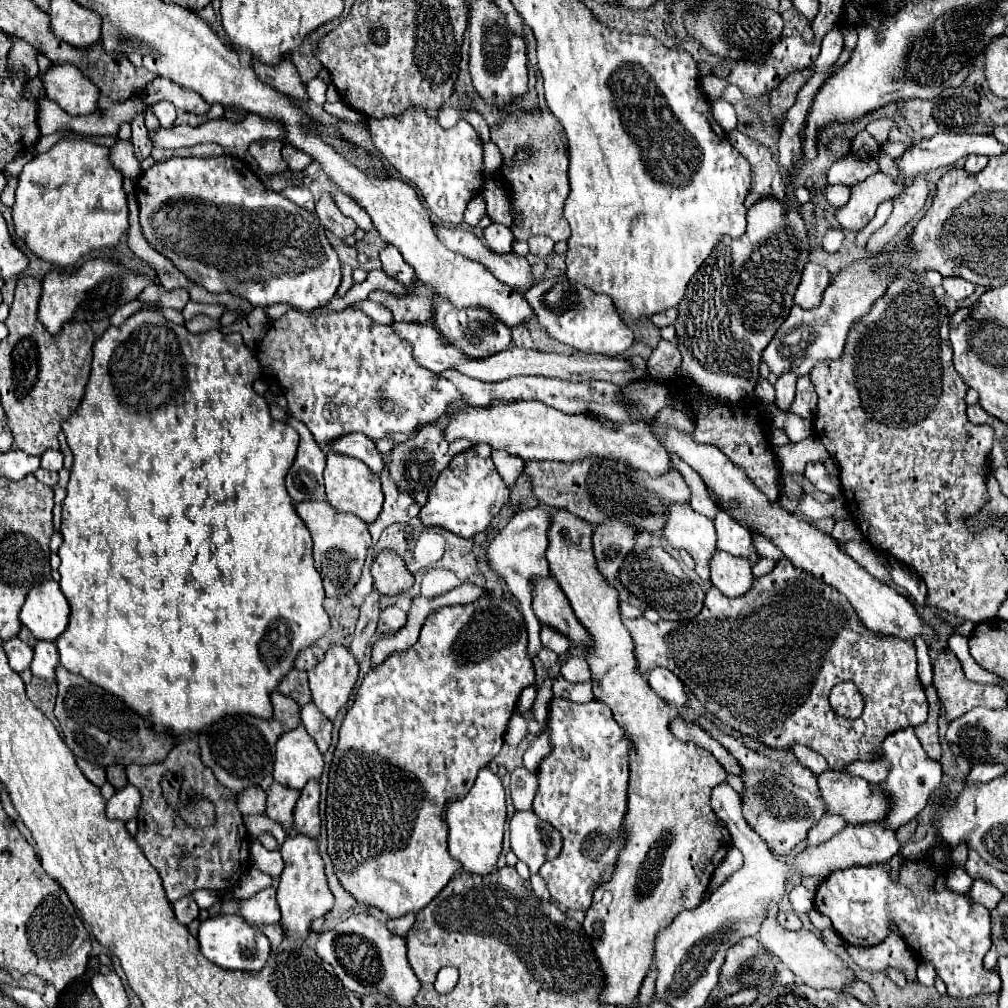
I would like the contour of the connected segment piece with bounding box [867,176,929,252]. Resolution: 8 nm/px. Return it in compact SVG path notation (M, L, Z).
M917 176L915 182L909 186L907 192L899 194L899 198L893 200L893 212L887 218L887 222L869 238L867 248L869 250L879 250L883 244L887 244L899 230L905 228L907 222L911 222L919 210L925 206L927 200L927 180L925 176Z

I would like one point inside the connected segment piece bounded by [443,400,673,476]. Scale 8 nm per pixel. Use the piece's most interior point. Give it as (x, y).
(532, 430)

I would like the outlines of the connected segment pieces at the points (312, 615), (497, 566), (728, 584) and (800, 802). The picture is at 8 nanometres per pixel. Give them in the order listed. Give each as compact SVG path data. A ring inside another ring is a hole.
M141 310L127 318L119 328L109 326L101 338L95 340L85 396L77 410L61 422L75 462L67 498L63 500L63 544L59 548L59 584L71 606L69 626L57 638L59 664L117 694L127 706L133 706L137 714L149 718L157 732L171 730L177 738L185 732L203 730L225 714L271 718L269 694L277 690L297 654L303 648L313 646L329 630L329 616L323 610L325 592L311 556L311 536L285 490L285 474L295 460L299 434L285 422L271 418L267 400L253 390L253 382L261 374L261 364L245 346L241 334L191 334L187 328L169 322L157 312Z
M529 508L529 510L521 510L517 512L511 522L495 536L495 540L491 542L489 550L487 550L487 560L489 566L507 582L509 590L519 598L521 602L521 610L527 622L527 630L529 630L529 656L533 658L537 654L537 650L541 648L539 630L541 624L535 616L531 603L531 578L533 576L549 576L549 564L545 558L545 550L549 544L547 538L547 530L549 530L549 522L553 522L553 514L547 508Z
M715 550L709 562L711 568L711 582L725 594L725 596L741 596L751 590L753 576L751 564L747 558L737 558L727 552Z
M701 718L699 726L705 728L713 738L717 738L743 766L743 782L745 782L745 798L743 798L743 816L751 824L751 828L767 842L769 850L775 856L789 854L801 840L807 838L807 832L821 820L825 814L825 802L821 798L817 776L801 766L799 762L781 766L779 762L769 760L763 754L749 750L737 738L717 730L709 718Z

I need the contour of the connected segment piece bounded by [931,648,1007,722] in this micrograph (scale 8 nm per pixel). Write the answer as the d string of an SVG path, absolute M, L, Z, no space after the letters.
M941 648L937 654L937 660L933 664L933 682L937 688L937 694L941 698L941 706L945 710L945 718L949 722L953 722L955 718L961 718L965 712L969 712L975 706L985 706L985 708L1005 708L1007 706L1007 692L1001 686L993 686L993 684L977 684L971 682L963 676L961 664L955 658L955 654L949 648Z

